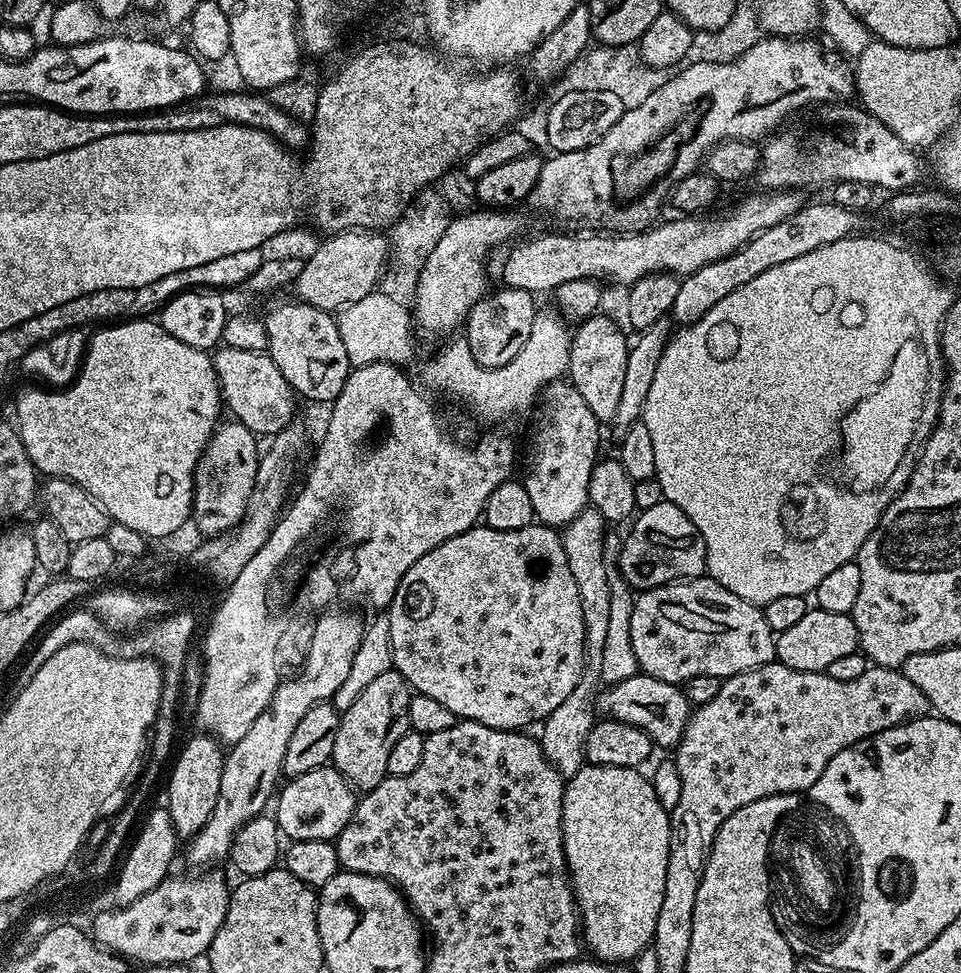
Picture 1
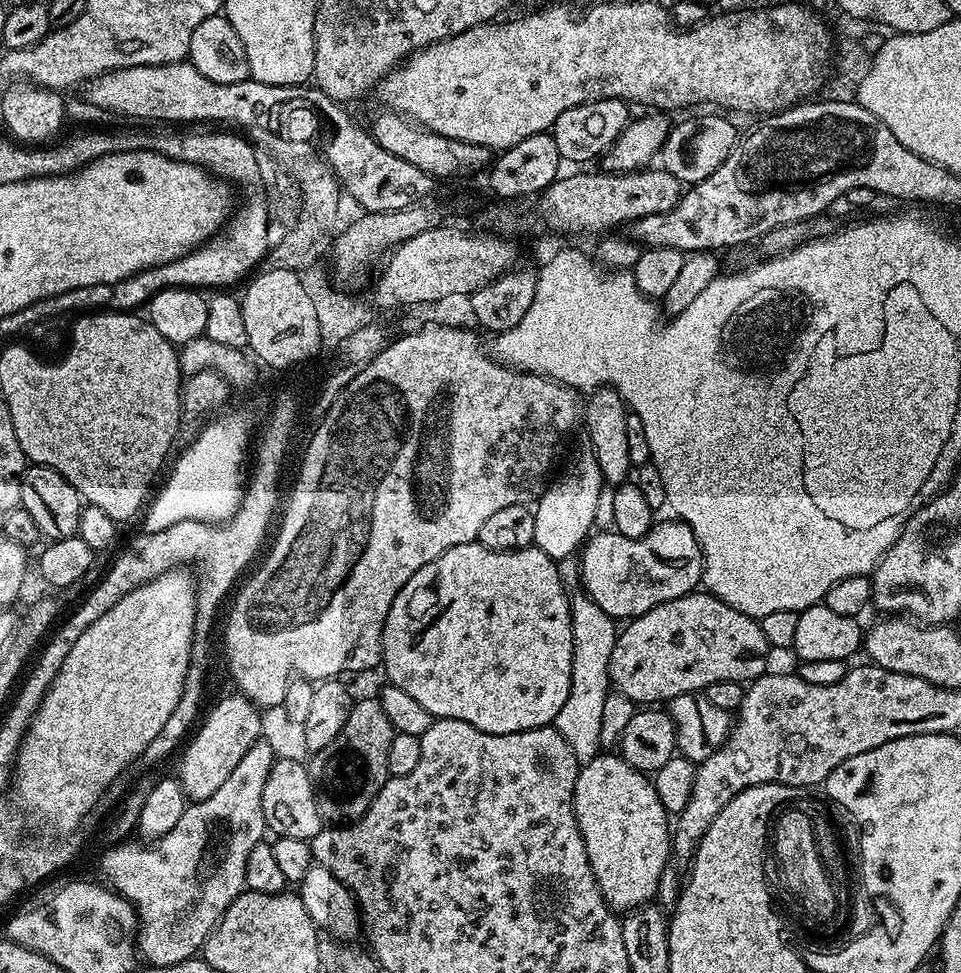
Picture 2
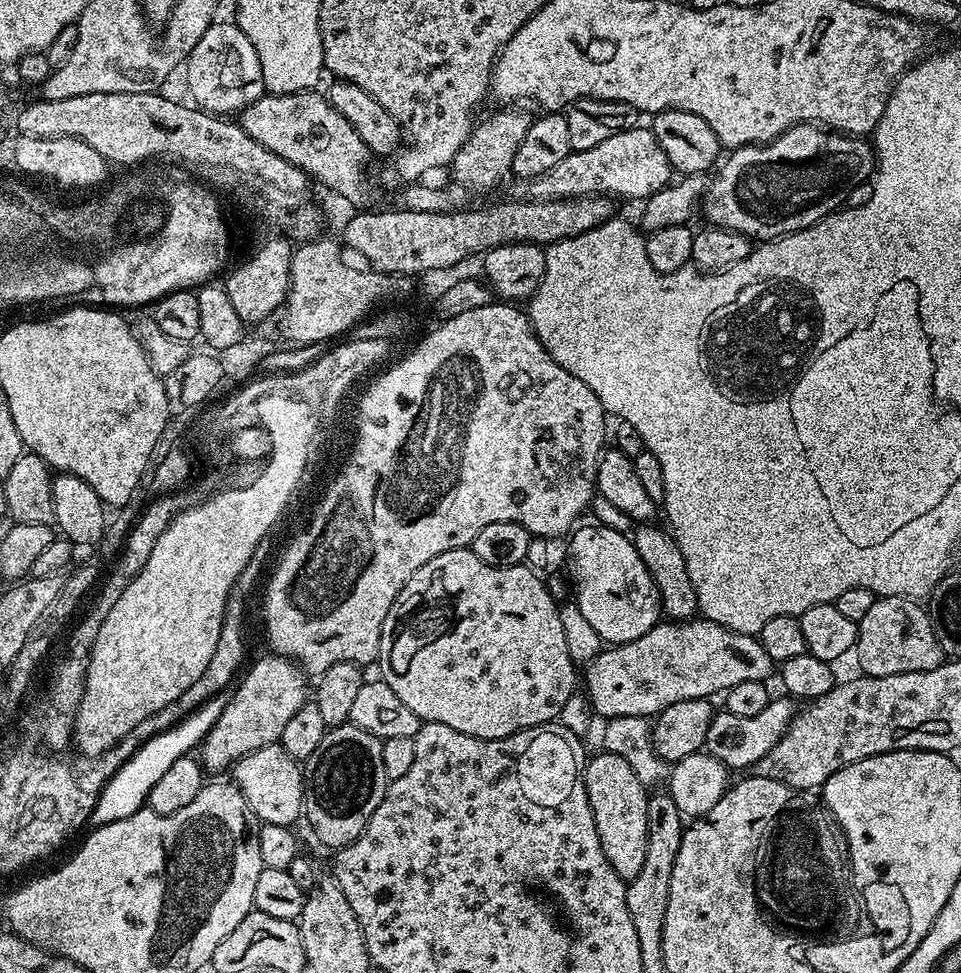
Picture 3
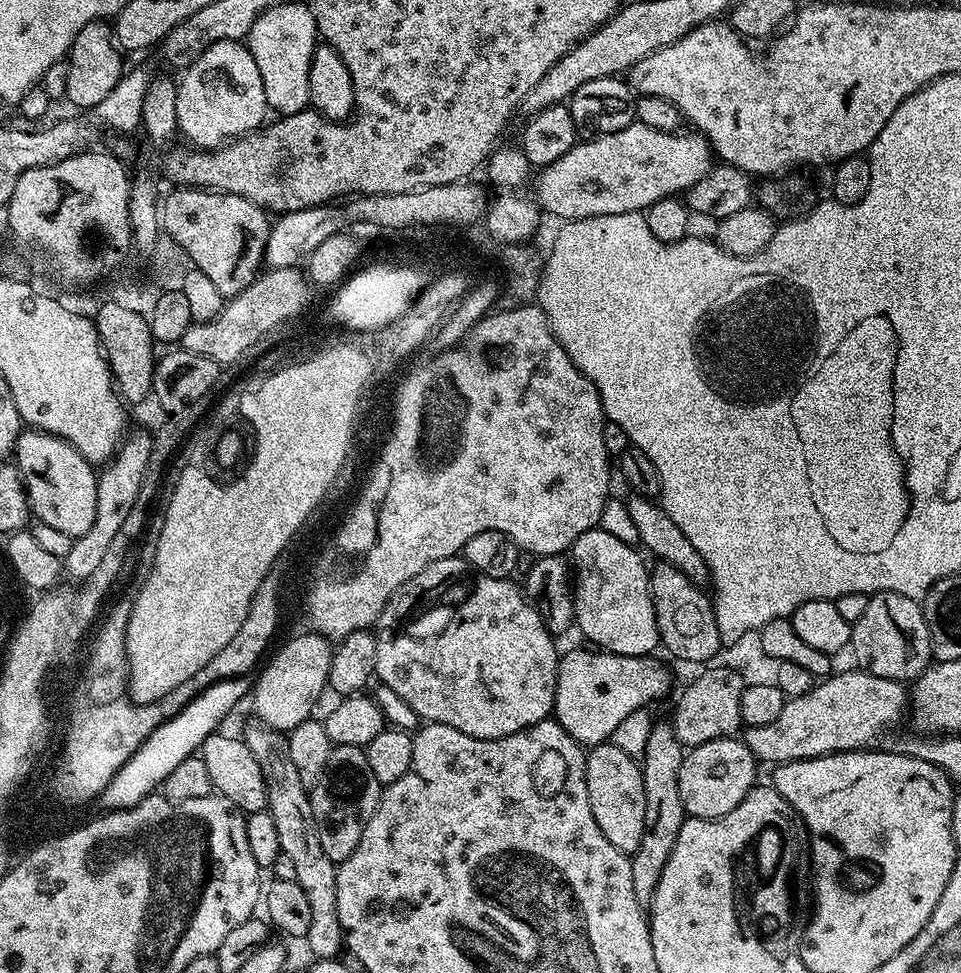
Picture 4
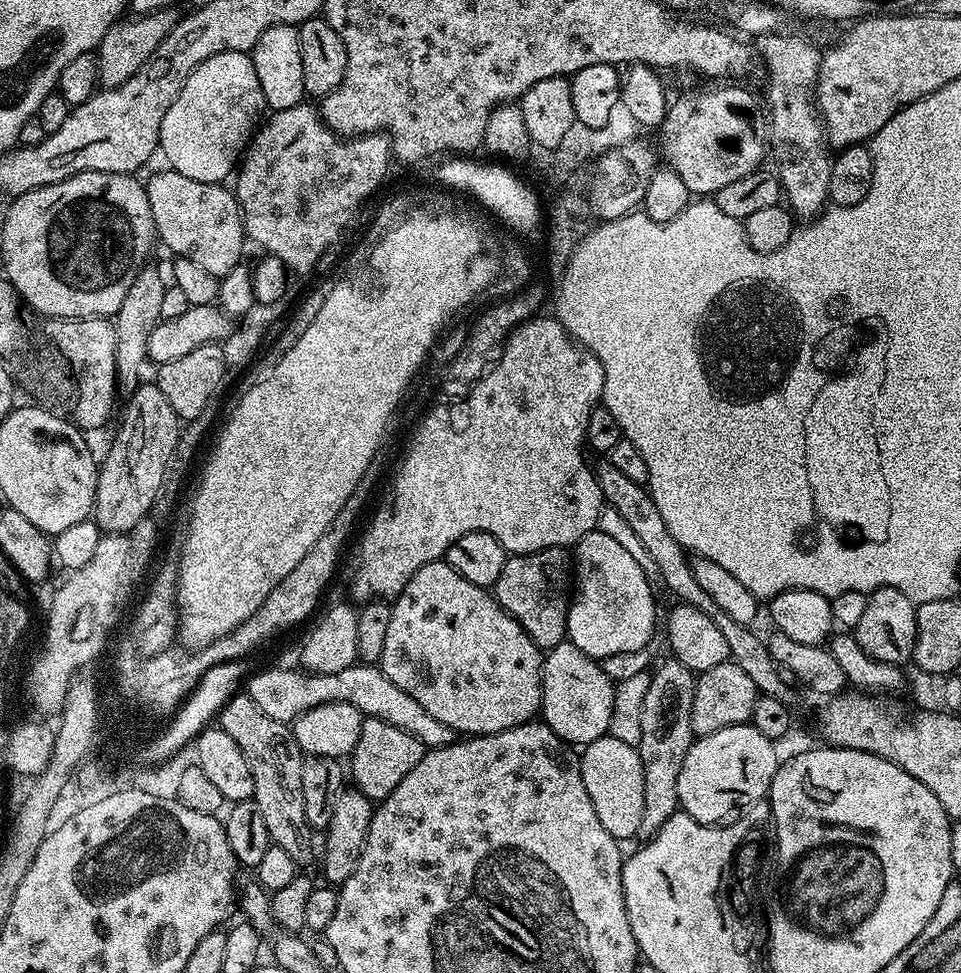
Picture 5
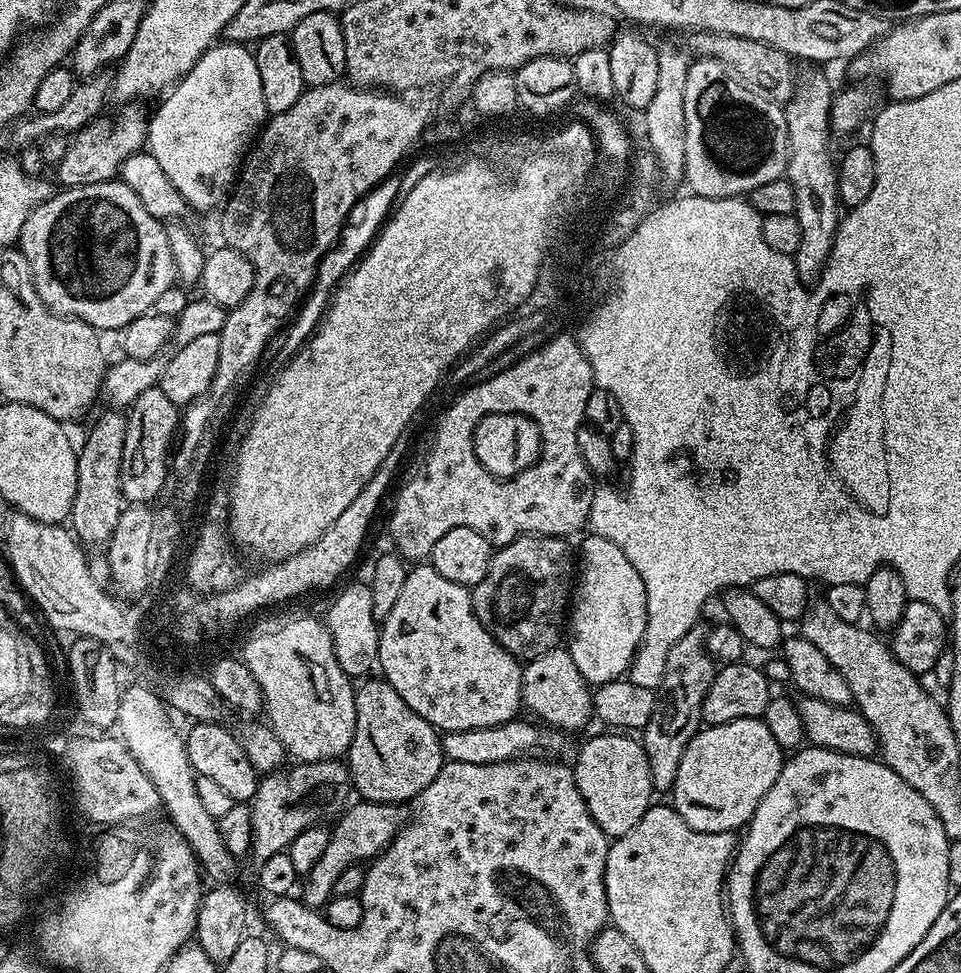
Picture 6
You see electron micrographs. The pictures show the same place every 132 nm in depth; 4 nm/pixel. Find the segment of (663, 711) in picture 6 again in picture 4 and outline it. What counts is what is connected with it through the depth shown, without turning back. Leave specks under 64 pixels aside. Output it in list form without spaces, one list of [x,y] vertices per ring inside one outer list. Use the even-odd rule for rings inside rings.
[[[653,723],[646,738],[646,750],[638,760],[642,774],[642,790],[646,790],[646,822],[642,822],[642,842],[638,850],[630,853],[634,898],[638,898],[641,906],[651,905],[658,878],[666,868],[670,850],[674,850],[674,842],[678,842],[678,830],[682,830],[686,819],[682,794],[678,790],[678,774],[682,770],[685,755],[686,749],[678,742],[671,723]]]

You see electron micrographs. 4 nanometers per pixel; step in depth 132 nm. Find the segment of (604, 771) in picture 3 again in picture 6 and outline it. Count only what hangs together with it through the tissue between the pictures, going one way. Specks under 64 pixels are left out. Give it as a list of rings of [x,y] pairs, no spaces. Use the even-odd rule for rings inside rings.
[[[628,734],[608,735],[612,736],[596,736],[581,746],[574,771],[576,785],[594,822],[608,837],[615,838],[638,826],[642,814],[654,803],[654,789],[643,743]]]

